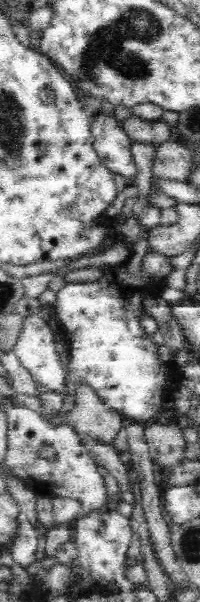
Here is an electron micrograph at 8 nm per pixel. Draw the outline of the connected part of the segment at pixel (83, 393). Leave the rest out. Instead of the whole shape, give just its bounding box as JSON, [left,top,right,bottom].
[60,384,122,445]

